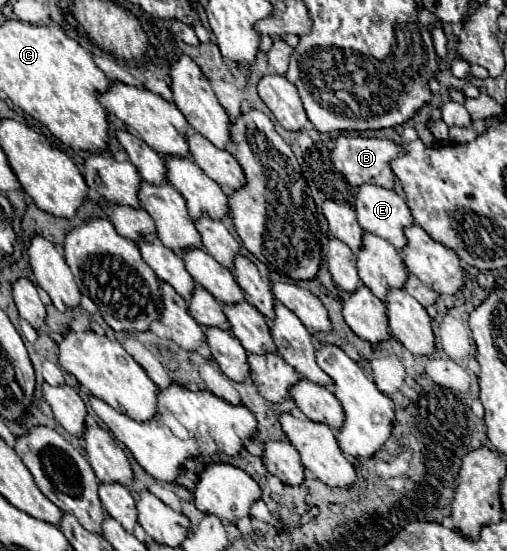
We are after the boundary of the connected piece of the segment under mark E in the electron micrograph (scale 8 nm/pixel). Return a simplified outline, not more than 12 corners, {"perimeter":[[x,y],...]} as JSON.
{"perimeter":[[362,184],[354,210],[366,232],[396,248],[412,224],[394,190]]}

